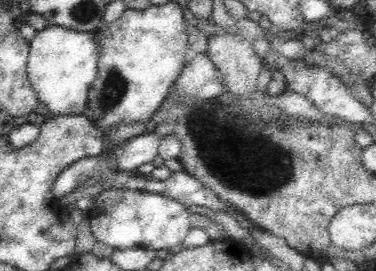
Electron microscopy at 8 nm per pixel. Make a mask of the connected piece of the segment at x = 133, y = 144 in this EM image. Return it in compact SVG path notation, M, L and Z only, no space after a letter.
M151 130L122 142L113 152L113 166L118 170L136 173L138 166L152 162L159 154L159 142L160 137Z

